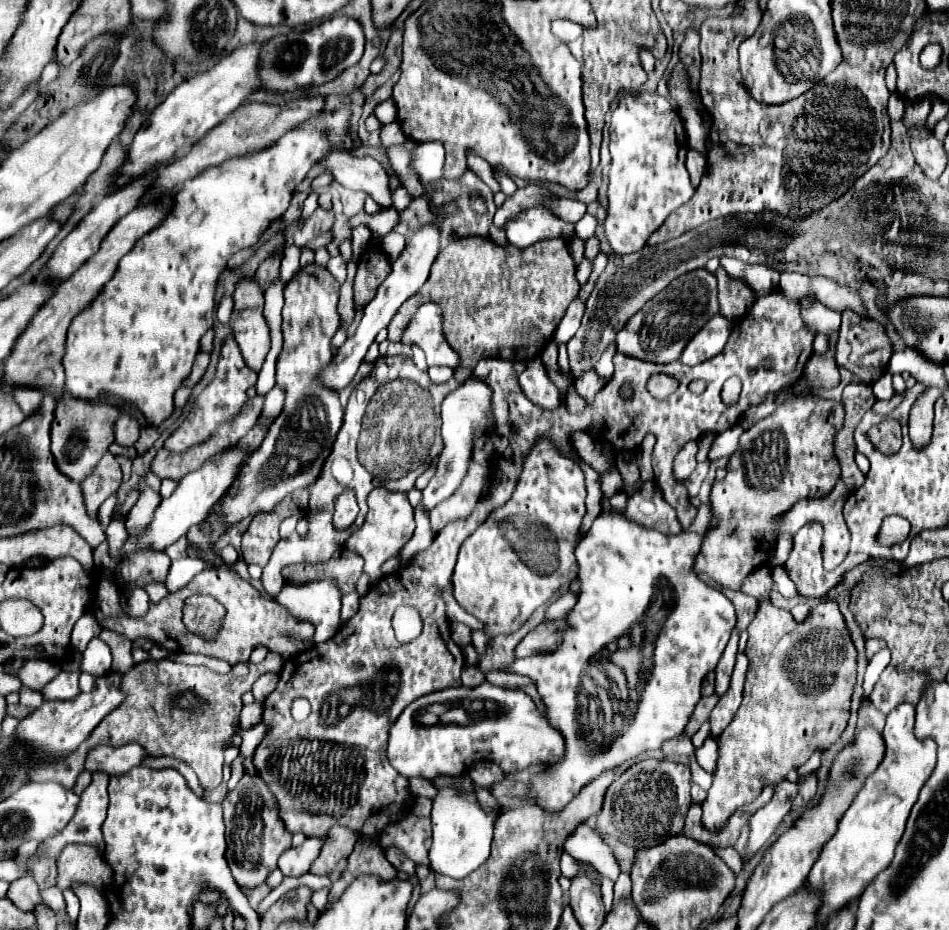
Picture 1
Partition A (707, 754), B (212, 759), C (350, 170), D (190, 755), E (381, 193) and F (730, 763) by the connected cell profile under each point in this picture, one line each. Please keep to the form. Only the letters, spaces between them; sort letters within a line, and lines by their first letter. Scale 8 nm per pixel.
A
B D
C E
F

